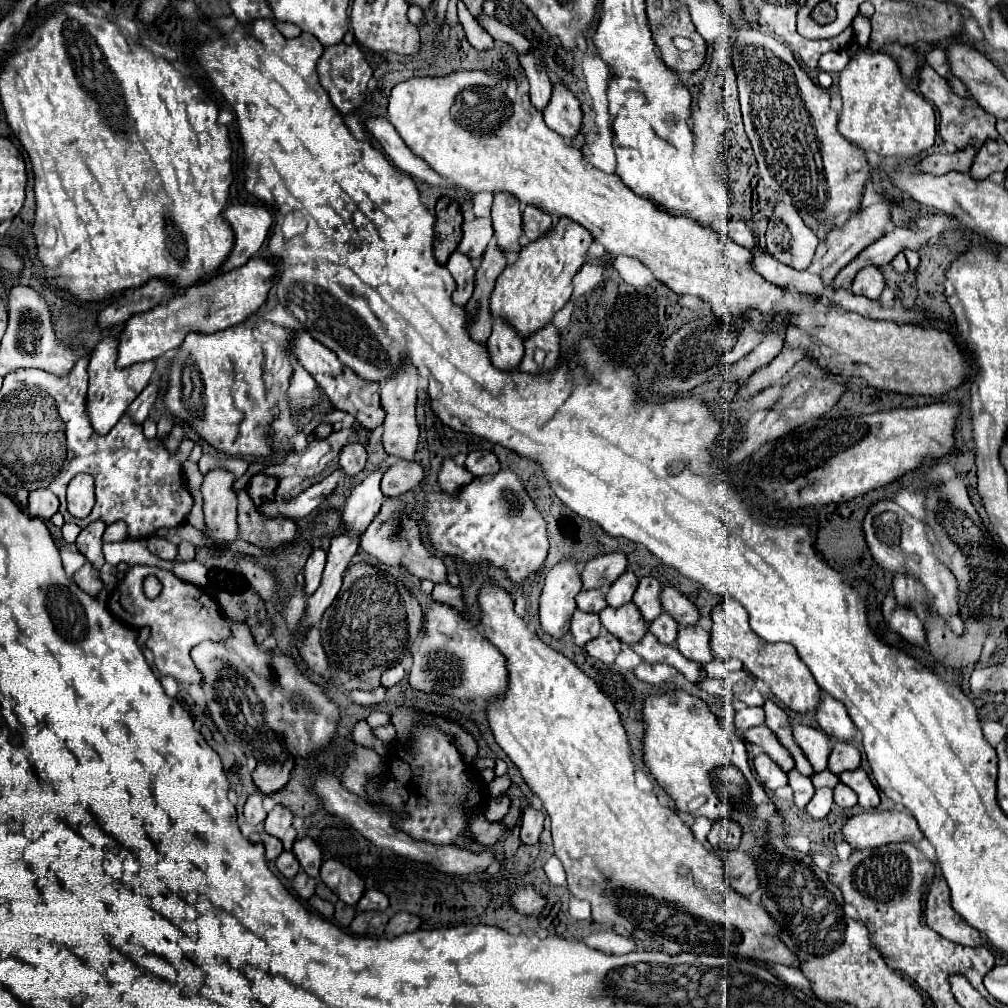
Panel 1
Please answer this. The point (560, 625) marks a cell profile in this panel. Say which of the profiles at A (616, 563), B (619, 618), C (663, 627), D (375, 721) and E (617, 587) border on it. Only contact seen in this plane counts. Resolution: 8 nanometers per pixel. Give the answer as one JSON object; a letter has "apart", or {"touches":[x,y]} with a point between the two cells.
{"A":{"touches":[580,581]},"B":"apart","C":"apart","D":"apart","E":"apart"}

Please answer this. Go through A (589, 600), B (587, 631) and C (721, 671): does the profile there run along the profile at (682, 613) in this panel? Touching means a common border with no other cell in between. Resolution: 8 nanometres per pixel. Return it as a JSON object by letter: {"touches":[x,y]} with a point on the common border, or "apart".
{"A":"apart","B":"apart","C":"apart"}

